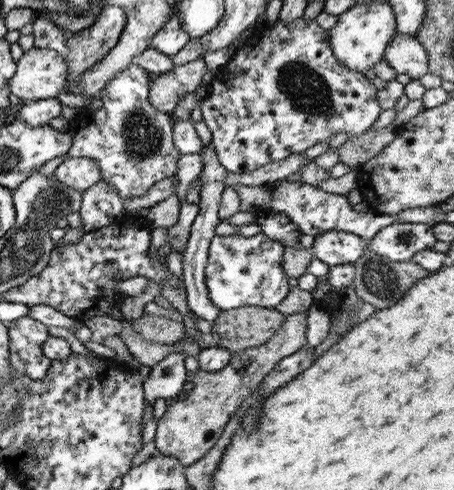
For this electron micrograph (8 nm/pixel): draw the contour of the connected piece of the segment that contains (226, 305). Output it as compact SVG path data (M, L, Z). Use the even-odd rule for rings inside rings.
M261 233L247 237L214 234L208 244L204 266L204 284L209 300L221 311L244 306L274 309L290 291L288 276L280 265L282 250L280 242Z

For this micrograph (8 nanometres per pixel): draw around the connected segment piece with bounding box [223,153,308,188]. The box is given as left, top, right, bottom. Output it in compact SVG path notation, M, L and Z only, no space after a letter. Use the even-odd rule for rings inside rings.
M291 154L278 162L260 166L249 173L226 173L223 176L223 188L239 186L263 187L285 179L290 174L301 171L301 166L307 165L308 160L303 158L303 154Z

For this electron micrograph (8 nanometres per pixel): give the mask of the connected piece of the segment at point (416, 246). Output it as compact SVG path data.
M395 223L381 228L367 241L367 248L376 255L403 262L409 261L416 252L431 249L436 238L427 224Z

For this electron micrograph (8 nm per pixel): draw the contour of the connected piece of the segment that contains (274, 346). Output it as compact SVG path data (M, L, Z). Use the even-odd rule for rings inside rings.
M308 310L287 314L267 342L230 353L227 364L218 371L205 372L198 368L192 372L185 392L176 400L167 402L164 413L156 422L155 451L176 458L183 468L197 462L217 442L226 422L262 378L277 362L304 346L307 315Z

